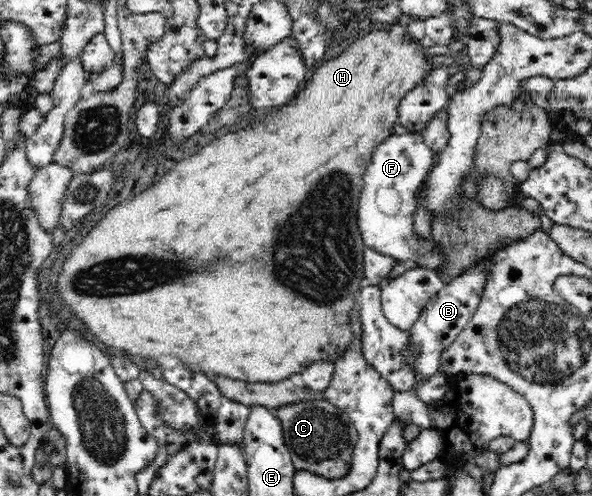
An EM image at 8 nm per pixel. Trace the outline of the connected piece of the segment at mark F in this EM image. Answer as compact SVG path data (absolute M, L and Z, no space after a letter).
M410 132L405 135L392 134L375 149L368 167L363 175L363 188L359 196L359 209L357 209L357 223L359 231L363 235L365 245L378 254L389 256L394 261L411 261L417 263L417 267L435 270L441 273L445 265L445 251L438 247L431 238L419 236L413 229L413 215L417 211L417 193L420 186L428 177L432 169L432 159L435 152L425 145L423 137L419 132Z

